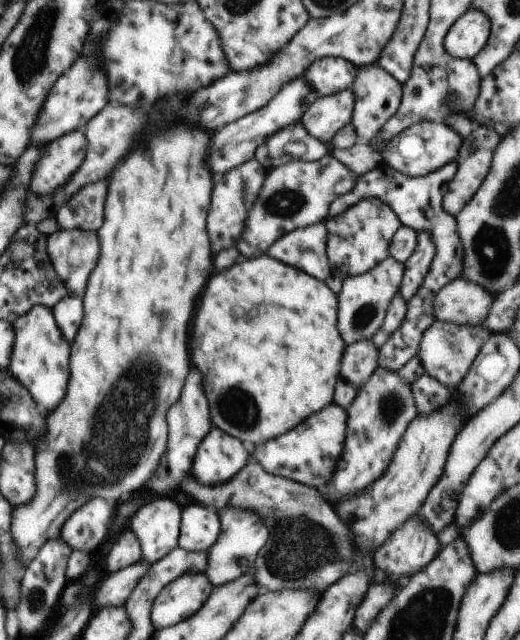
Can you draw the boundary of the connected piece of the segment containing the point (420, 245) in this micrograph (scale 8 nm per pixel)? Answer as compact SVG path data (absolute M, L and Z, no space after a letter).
M417 233L418 242L413 255L405 262L405 271L399 288L402 298L408 302L420 288L428 274L436 249L428 233Z

